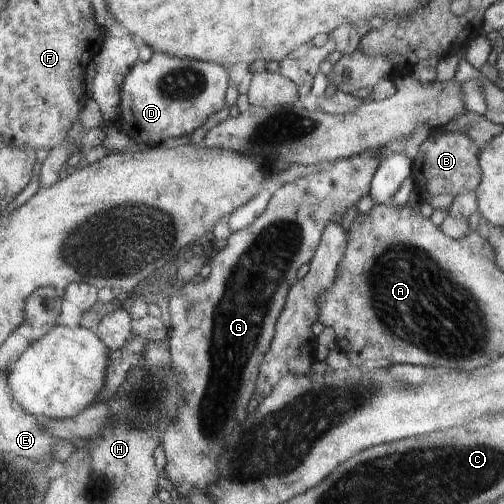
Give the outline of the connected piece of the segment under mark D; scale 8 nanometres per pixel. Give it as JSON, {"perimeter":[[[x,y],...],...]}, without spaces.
{"perimeter":[[[155,50],[149,60],[138,59],[122,81],[119,116],[115,124],[134,144],[147,144],[147,148],[160,146],[167,138],[192,134],[210,114],[222,110],[226,106],[228,87],[229,75],[225,66],[198,59],[181,59]]]}

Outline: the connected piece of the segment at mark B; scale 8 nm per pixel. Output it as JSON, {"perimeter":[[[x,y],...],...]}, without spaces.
{"perimeter":[[[446,129],[432,131],[418,150],[418,158],[411,176],[414,178],[416,190],[426,190],[430,196],[438,194],[461,195],[474,191],[480,184],[482,173],[479,165],[480,150],[466,135],[450,133]]]}

